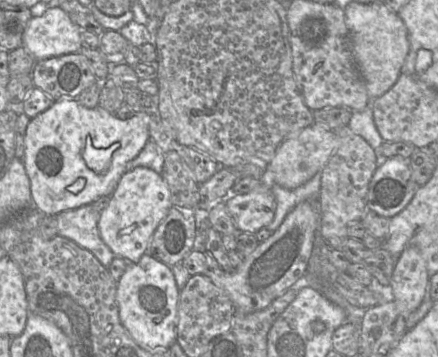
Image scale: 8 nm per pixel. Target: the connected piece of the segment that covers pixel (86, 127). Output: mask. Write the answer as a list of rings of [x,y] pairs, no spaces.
[[[75,98],[54,101],[47,110],[30,119],[26,129],[22,160],[30,180],[33,206],[45,215],[56,216],[63,211],[92,204],[101,196],[110,196],[126,172],[127,163],[140,153],[150,139],[149,124],[147,113],[138,113],[123,120],[99,105],[87,108]]]

